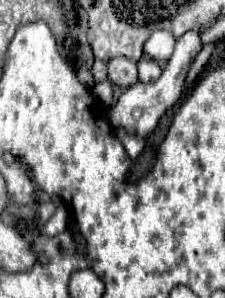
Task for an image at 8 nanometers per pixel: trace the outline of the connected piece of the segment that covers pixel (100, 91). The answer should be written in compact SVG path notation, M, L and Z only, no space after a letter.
M109 80L95 84L93 92L95 92L95 96L97 96L97 98L99 98L105 106L109 106L109 104L111 104L111 98L113 98L113 88L111 88L111 82L109 82Z

